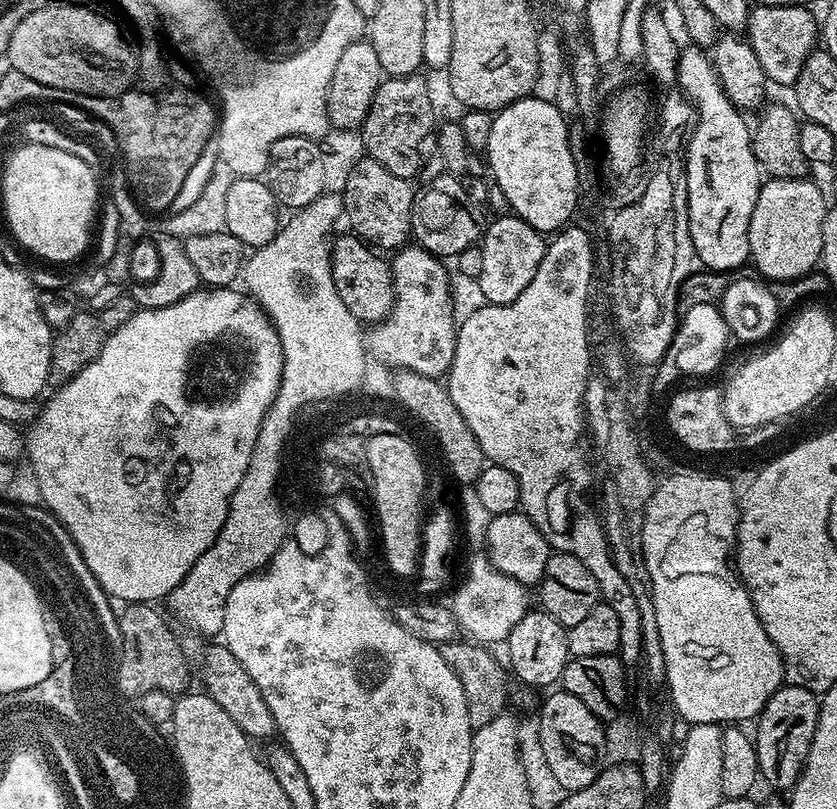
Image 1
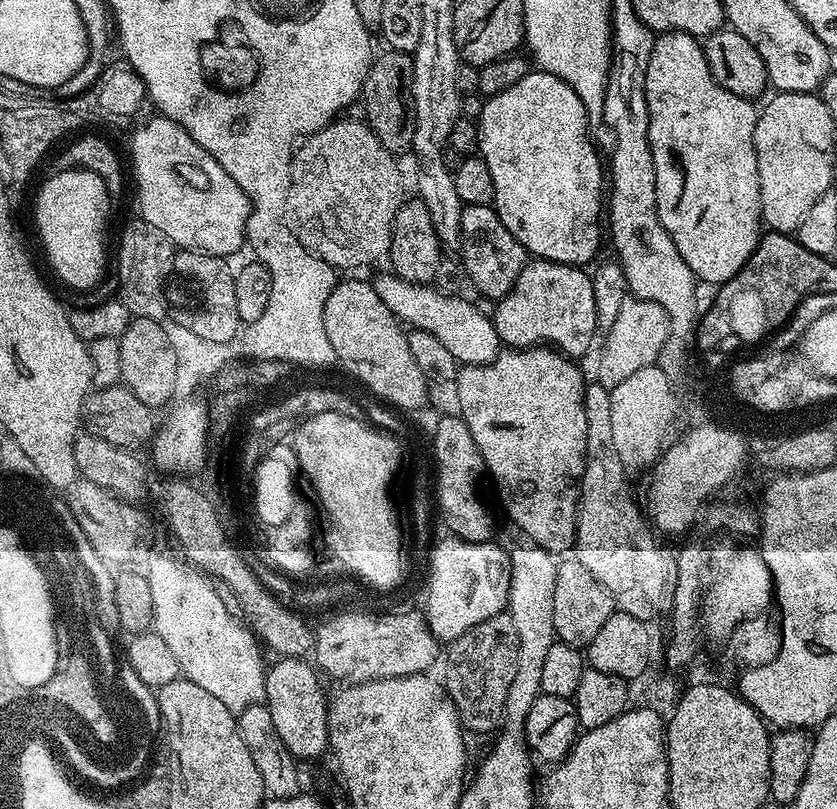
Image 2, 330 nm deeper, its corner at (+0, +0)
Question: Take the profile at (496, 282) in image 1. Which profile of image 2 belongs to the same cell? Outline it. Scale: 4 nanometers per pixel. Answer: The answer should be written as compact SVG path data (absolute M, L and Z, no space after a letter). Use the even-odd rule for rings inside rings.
M532 258L516 276L514 286L503 298L495 301L492 309L492 325L501 345L509 349L551 346L569 358L586 357L591 335L596 331L594 286L591 275L583 267L559 264L553 260Z

